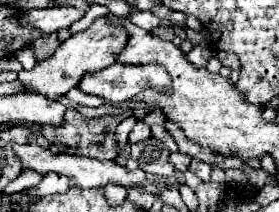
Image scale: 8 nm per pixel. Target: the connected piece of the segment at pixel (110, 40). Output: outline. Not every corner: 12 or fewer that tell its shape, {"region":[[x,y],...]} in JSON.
{"region":[[106,17],[20,71],[30,93],[58,99],[116,63],[128,31]]}

